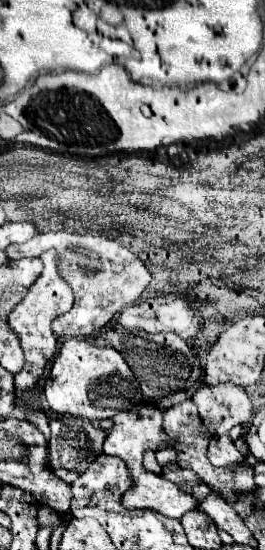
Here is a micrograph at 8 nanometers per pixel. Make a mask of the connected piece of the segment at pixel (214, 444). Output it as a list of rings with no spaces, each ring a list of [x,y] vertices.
[[[215,436],[209,442],[209,460],[213,466],[221,468],[235,468],[243,458],[243,454],[235,448],[229,436]]]

